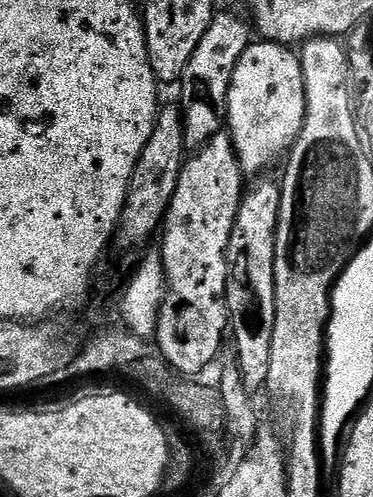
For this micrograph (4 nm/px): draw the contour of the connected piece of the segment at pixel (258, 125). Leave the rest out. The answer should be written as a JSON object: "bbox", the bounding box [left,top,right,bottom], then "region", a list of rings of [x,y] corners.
{"bbox":[226,42,306,176],"region":[[[249,42],[230,81],[226,116],[226,131],[232,137],[245,176],[259,176],[279,155],[288,155],[304,127],[305,115],[306,93],[299,54],[283,43]]]}

